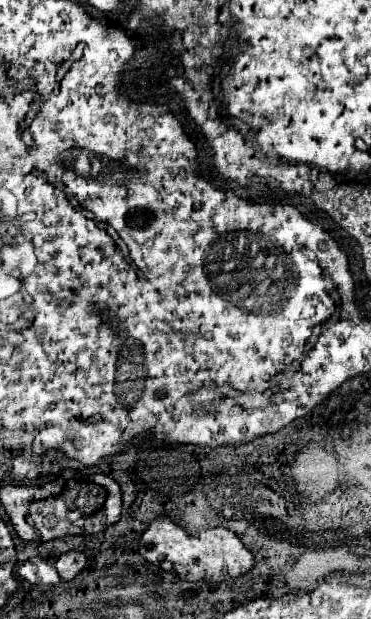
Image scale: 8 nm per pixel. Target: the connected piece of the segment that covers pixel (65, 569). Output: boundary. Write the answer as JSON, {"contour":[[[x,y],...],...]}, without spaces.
{"contour":[[[69,550],[57,558],[55,568],[63,580],[71,580],[85,568],[85,554]]]}

